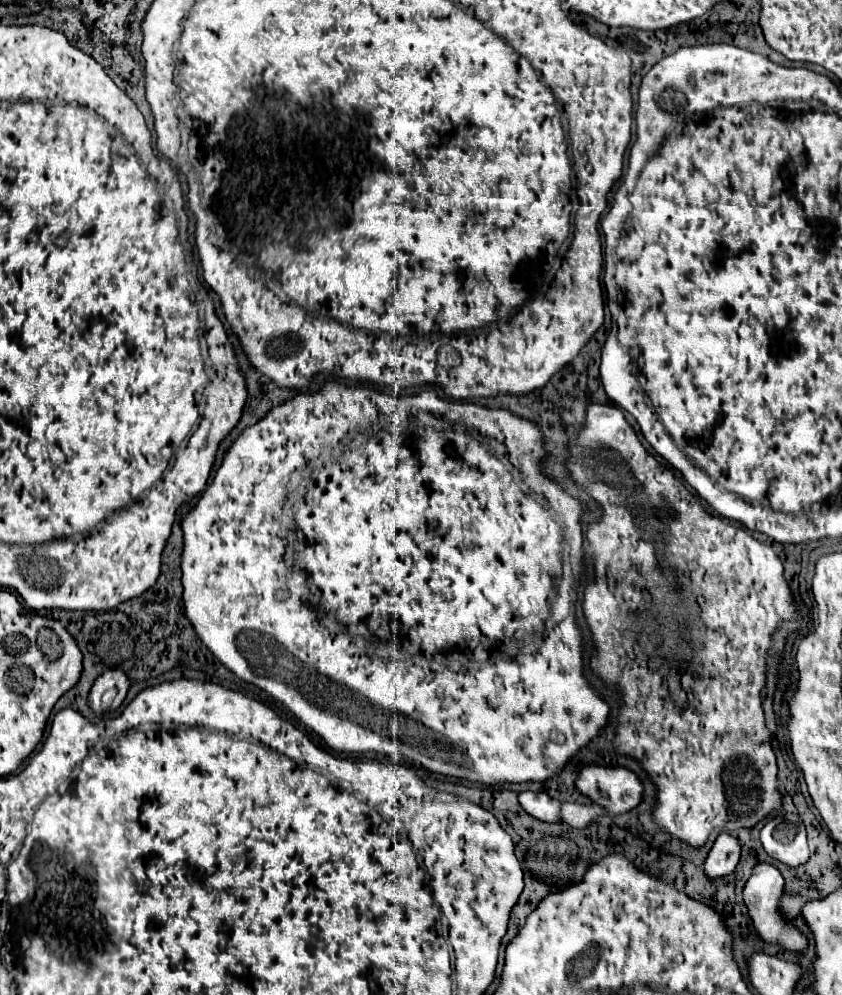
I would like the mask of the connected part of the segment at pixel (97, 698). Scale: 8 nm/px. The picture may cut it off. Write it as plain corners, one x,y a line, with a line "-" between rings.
106,670
102,676
96,678
88,694
88,704
98,716
116,712
122,706
128,688
130,682
122,670

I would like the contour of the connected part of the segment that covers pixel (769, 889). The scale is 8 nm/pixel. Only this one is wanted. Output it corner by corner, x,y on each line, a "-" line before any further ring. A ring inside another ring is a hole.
756,864
754,870
752,870
750,880
744,886
744,902
748,906
750,918
754,920
754,926
766,942
780,944
790,952
800,952
808,946
808,940
800,934
800,930
796,926
792,926
788,920
782,918
780,908
778,908
782,894
784,894
784,878
782,878
780,870
774,868
772,864

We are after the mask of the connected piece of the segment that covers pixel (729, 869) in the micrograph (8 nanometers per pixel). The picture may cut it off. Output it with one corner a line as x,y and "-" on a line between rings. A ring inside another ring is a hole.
722,832
716,838
716,842
714,842
714,846
712,846
712,850
710,850
708,858
706,858
704,874
708,878
712,878
712,880
730,876
730,874
734,874
734,868
736,868
738,860
740,860
738,840
734,836
730,836
730,834

